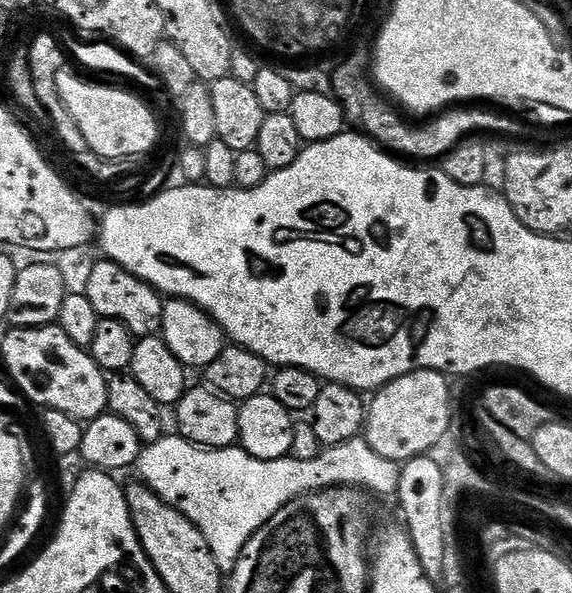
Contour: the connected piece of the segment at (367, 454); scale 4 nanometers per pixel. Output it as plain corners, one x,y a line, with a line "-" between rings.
177,433
162,434
150,443
153,443
150,447
149,444
142,446
141,455
135,464
135,471
141,474
138,475
140,482
198,527
207,539
223,575
233,573
247,541
290,501
331,487
352,487
365,491
370,489
373,493
393,497
396,496
400,481
400,464
389,458
380,457
361,435
340,444
326,446
313,459
307,461
299,461
290,455
277,459
259,459
251,457
239,445
225,448
199,448
196,444
181,438

